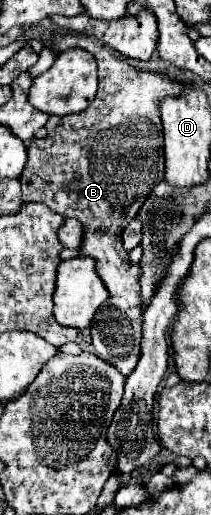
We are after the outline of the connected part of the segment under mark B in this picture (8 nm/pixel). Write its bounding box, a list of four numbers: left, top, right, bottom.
[23,33,179,375]

